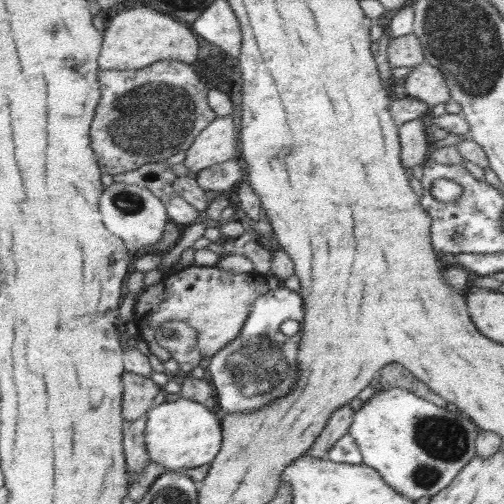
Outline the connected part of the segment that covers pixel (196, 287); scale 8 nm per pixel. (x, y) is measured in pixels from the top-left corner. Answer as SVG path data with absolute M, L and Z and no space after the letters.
M190 265L136 293L131 327L148 344L151 353L166 362L171 356L156 343L156 327L168 321L188 323L198 334L197 347L201 358L210 358L240 335L254 301L270 290L268 286L267 276L254 271L231 274L216 265Z

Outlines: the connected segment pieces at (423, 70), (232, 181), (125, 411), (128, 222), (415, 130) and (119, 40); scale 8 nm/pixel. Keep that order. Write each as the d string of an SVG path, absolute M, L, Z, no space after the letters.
M426 62L413 67L399 93L422 100L430 108L451 100L451 94L444 76L438 68L434 68Z
M238 158L213 164L197 173L196 181L202 189L229 193L245 179L245 172Z
M126 371L122 374L122 382L122 416L126 420L138 420L154 406L154 398L162 387L151 378Z
M113 182L108 187L104 186L98 210L102 214L104 227L118 236L133 255L141 254L143 248L160 240L170 220L160 198L154 196L146 187L134 184Z
M420 118L404 122L397 126L400 146L401 162L404 168L414 168L428 158L430 144L426 140L424 124Z
M134 8L107 20L98 57L99 70L130 70L158 60L176 60L189 65L198 58L198 36L185 22L150 8Z

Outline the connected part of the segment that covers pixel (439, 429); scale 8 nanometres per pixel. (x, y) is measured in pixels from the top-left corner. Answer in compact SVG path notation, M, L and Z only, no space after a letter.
M402 388L380 389L378 394L366 402L362 402L361 408L354 412L354 420L348 428L348 433L354 437L362 453L363 463L378 471L382 479L398 494L410 498L412 502L434 496L457 478L458 472L476 456L475 440L478 428L466 418L459 410L450 411L440 408L429 400L422 400L414 396L413 392L406 392Z

